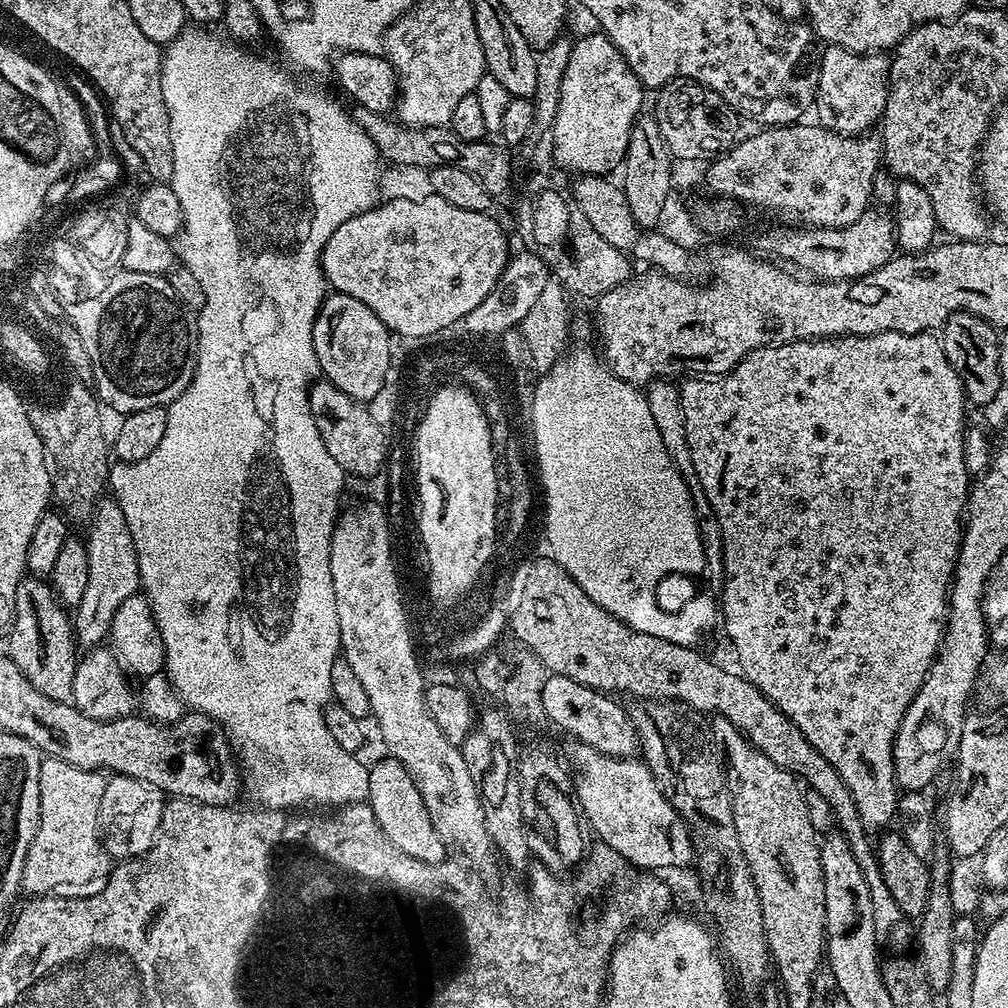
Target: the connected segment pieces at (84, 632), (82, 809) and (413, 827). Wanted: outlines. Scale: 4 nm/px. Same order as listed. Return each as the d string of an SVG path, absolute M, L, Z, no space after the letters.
M101 498L96 501L96 510L90 521L92 529L86 539L88 569L86 570L86 591L82 602L74 610L74 631L76 646L80 650L91 650L105 643L111 633L114 614L126 598L141 591L138 554L130 526L126 526L126 514L122 514L120 503L115 498Z
M44 756L38 770L40 821L22 870L20 887L32 898L93 896L106 886L114 867L105 841L100 840L100 807L108 780L103 771L91 772Z
M383 758L376 765L368 768L367 807L370 815L378 818L378 826L382 826L385 837L402 850L402 854L410 854L410 858L418 858L431 864L445 863L446 845L440 839L438 830L434 830L434 822L430 822L430 814L426 814L426 802L422 802L422 794L418 794L418 786L410 778L410 774L397 760Z

